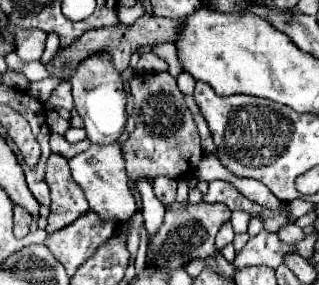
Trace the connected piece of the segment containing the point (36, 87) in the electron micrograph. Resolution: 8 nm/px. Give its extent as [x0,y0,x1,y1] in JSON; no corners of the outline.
[26,77,60,103]

